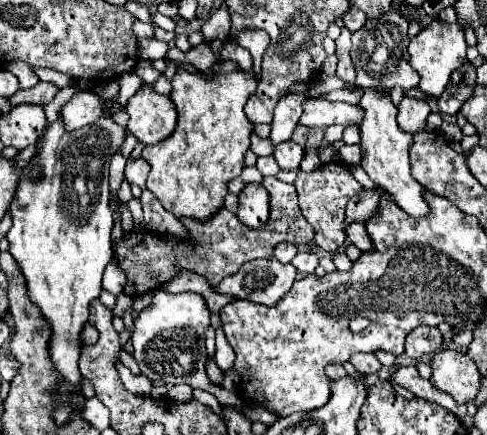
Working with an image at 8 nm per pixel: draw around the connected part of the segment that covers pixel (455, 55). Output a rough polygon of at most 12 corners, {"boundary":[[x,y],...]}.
{"boundary":[[435,19],[409,51],[419,89],[441,97],[467,61],[459,23]]}

